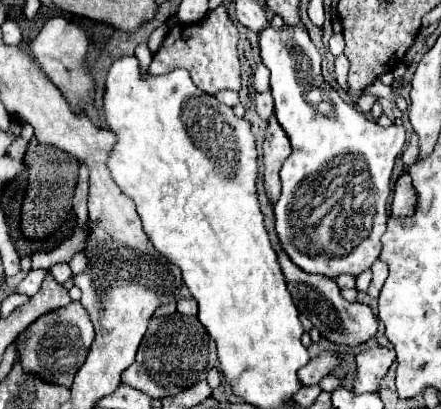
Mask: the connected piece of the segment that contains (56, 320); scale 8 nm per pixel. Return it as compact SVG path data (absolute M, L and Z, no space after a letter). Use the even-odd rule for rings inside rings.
M72 301L66 307L44 313L16 337L16 359L22 361L20 365L26 373L34 373L46 383L66 385L70 389L76 371L82 367L88 355L92 339L94 329L88 311L80 301Z

